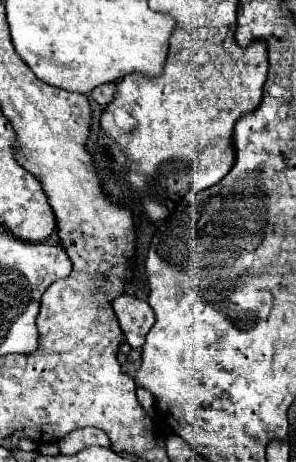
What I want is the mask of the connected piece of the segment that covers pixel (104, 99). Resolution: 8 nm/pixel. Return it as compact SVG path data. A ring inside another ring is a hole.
M107 83L107 85L99 85L97 89L93 89L93 91L91 91L91 97L93 97L101 107L105 107L105 105L111 103L113 93L115 93L115 83Z

